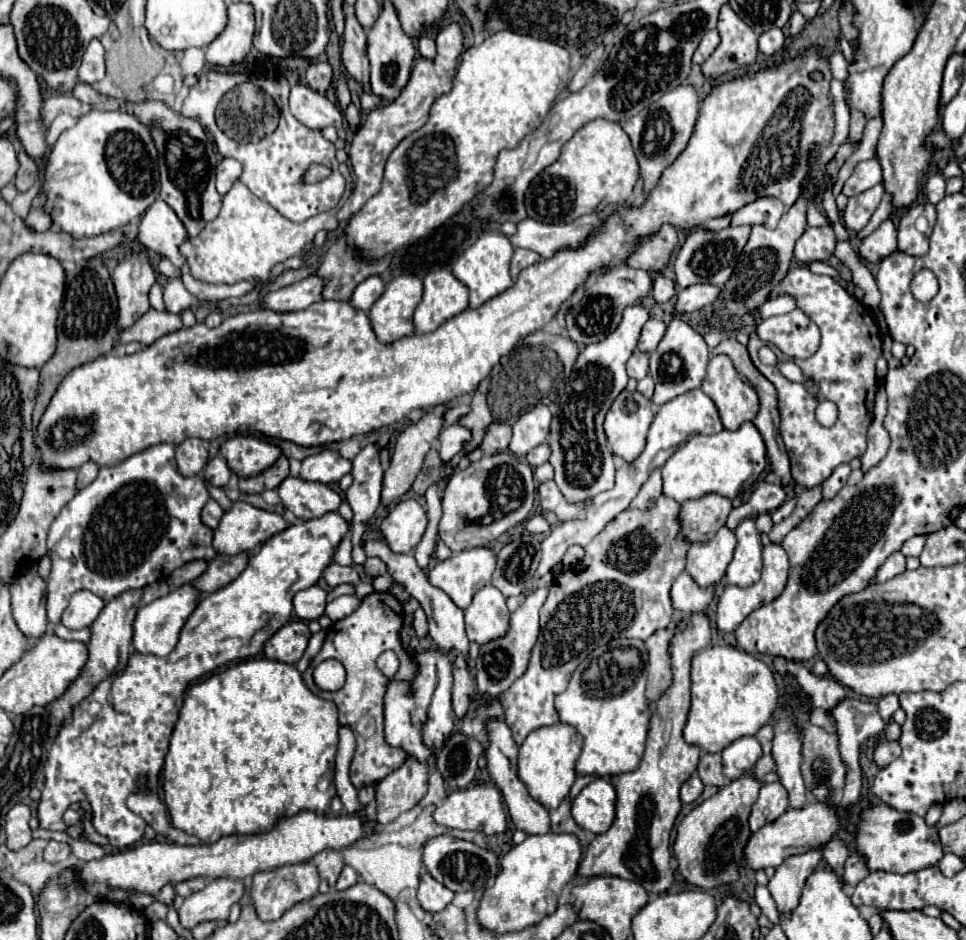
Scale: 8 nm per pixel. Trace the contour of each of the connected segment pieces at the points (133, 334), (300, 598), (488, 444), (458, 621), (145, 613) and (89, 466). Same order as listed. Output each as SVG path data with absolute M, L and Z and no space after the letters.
M153 307L141 315L129 329L125 329L121 335L129 337L129 341L139 341L143 345L153 345L159 337L169 335L177 329L181 329L181 315L173 315L167 311L155 311Z
M313 585L305 591L299 591L293 597L293 609L295 615L303 621L311 621L311 619L319 619L325 611L325 603L327 603L327 593L319 587Z
M493 421L485 427L485 435L483 435L483 441L479 447L485 455L495 455L495 453L505 451L509 441L511 441L511 425Z
M369 539L369 541L365 541L365 543L363 543L363 549L365 549L365 555L367 555L367 557L379 557L381 561L385 561L387 567L389 567L389 573L393 575L393 579L395 579L397 583L403 583L403 585L407 587L409 595L413 595L413 597L421 603L421 607L423 607L423 611L427 613L427 619L429 619L429 637L437 643L437 647L439 647L443 653L459 653L459 655L463 655L465 661L467 661L467 669L469 669L469 673L471 673L471 677L473 677L473 681L475 681L475 667L469 665L469 645L471 645L471 643L469 643L469 639L467 639L467 635L465 635L463 611L461 611L459 607L455 607L455 603L451 603L451 599L449 599L443 591L439 591L437 587L433 587L433 585L427 581L427 575L417 567L413 555L395 553L395 551L391 551L391 549L387 547L387 543L381 541L381 539Z
M185 583L179 589L169 591L165 597L159 597L143 605L137 611L137 617L133 623L133 649L139 653L147 653L147 655L159 655L159 657L169 655L175 649L179 633L185 621L189 619L189 615L193 613L193 609L197 607L199 599L201 599L201 593L191 583Z
M85 463L85 465L81 465L79 467L79 477L77 477L77 483L79 483L79 489L83 489L83 487L87 487L95 477L97 477L97 473L99 473L99 467L95 465L95 463Z

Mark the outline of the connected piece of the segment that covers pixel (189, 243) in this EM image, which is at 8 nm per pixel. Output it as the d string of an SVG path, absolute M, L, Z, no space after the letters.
M340 164L339 169L343 171L346 179L346 190L337 206L325 213L319 213L303 223L293 223L279 215L267 201L255 197L241 181L235 181L233 187L223 197L223 207L217 219L209 221L205 229L193 237L187 239L179 251L185 257L189 271L195 279L205 283L225 283L233 285L237 281L265 281L269 279L271 267L295 257L303 251L307 243L313 241L317 231L333 231L339 227L336 214L344 205L353 190L353 179L348 166Z

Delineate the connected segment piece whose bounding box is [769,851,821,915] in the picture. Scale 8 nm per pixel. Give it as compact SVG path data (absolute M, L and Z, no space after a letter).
M807 851L807 855L793 855L777 867L775 875L769 879L769 891L783 915L791 913L799 905L807 875L815 871L819 861L821 851Z

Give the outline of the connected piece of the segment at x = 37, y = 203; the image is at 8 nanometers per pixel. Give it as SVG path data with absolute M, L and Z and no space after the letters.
M43 193L37 195L37 199L33 201L33 207L31 207L31 213L27 215L25 219L25 225L31 227L31 231L47 231L51 227L51 219L47 219L47 213L43 211Z

